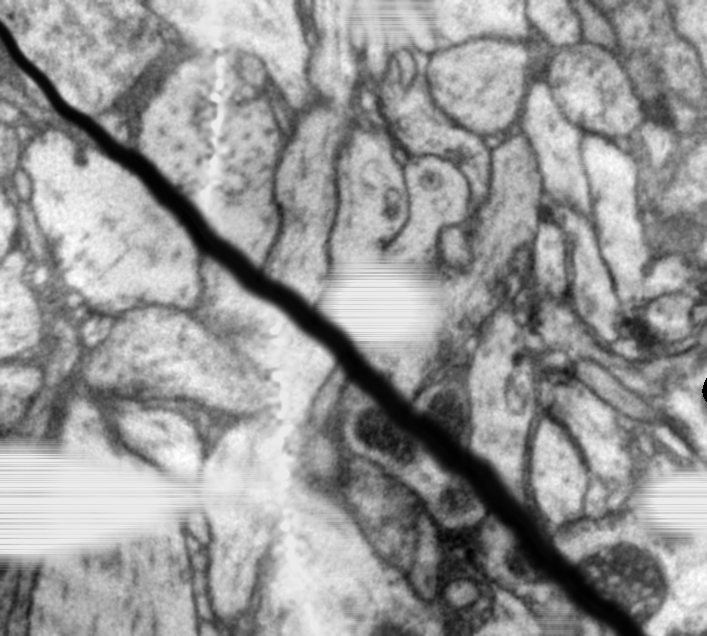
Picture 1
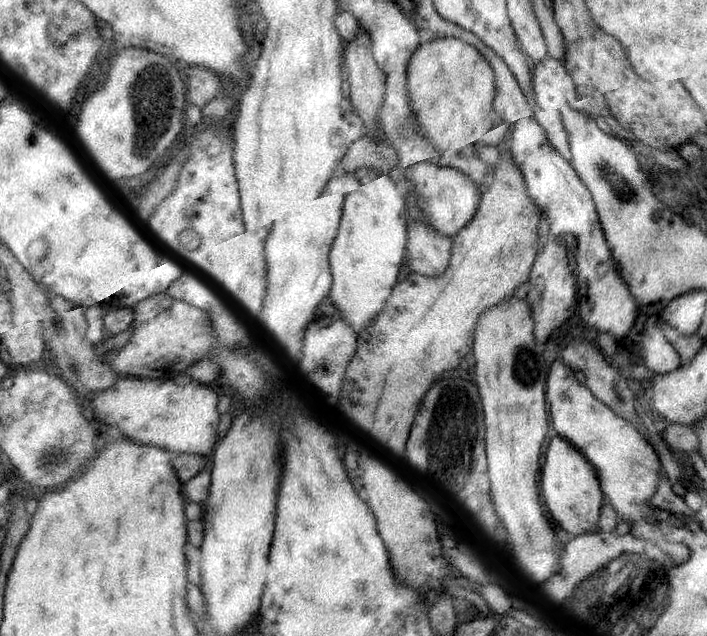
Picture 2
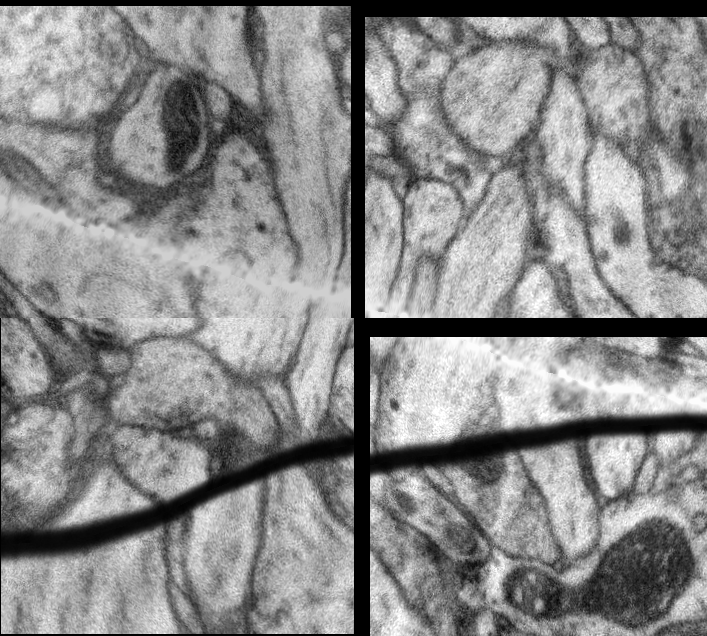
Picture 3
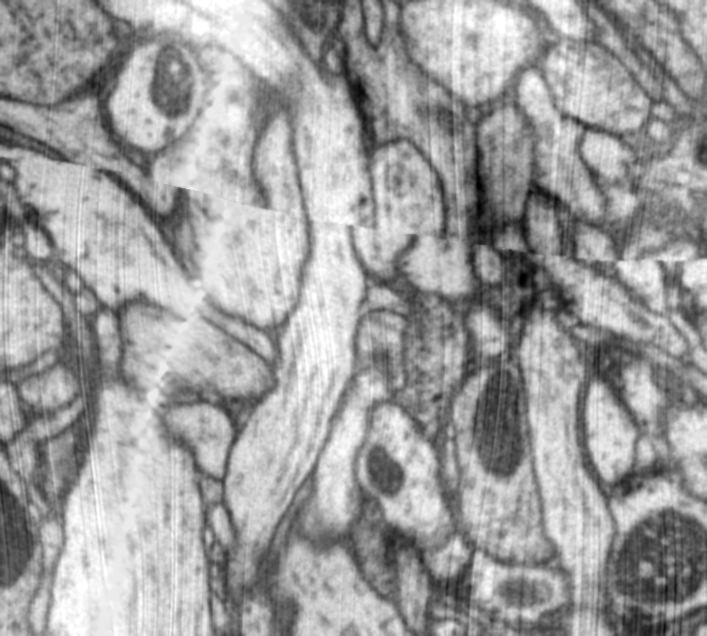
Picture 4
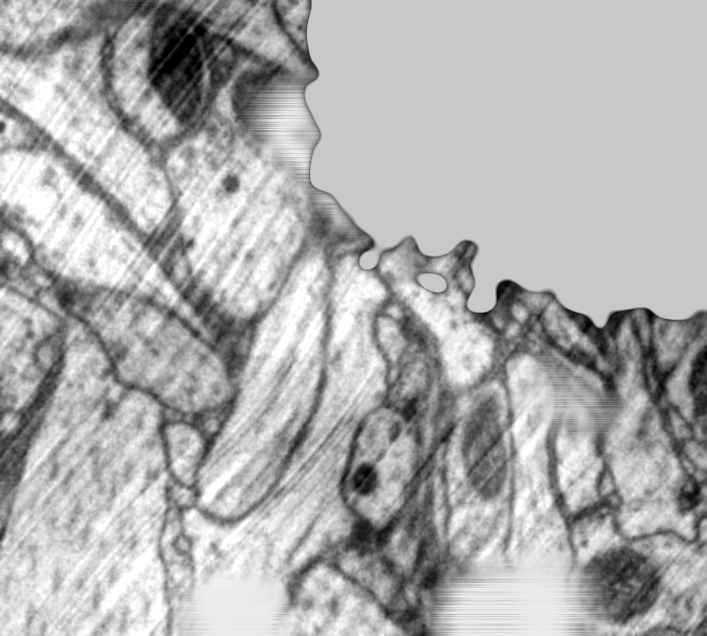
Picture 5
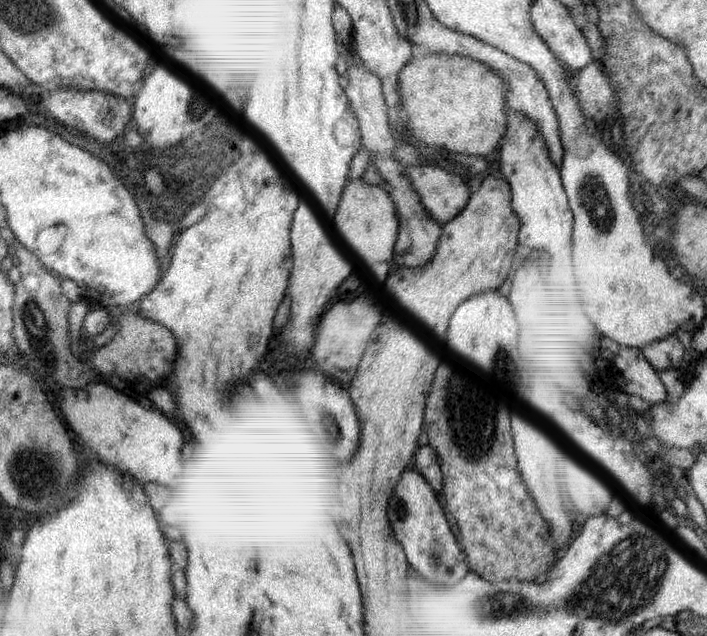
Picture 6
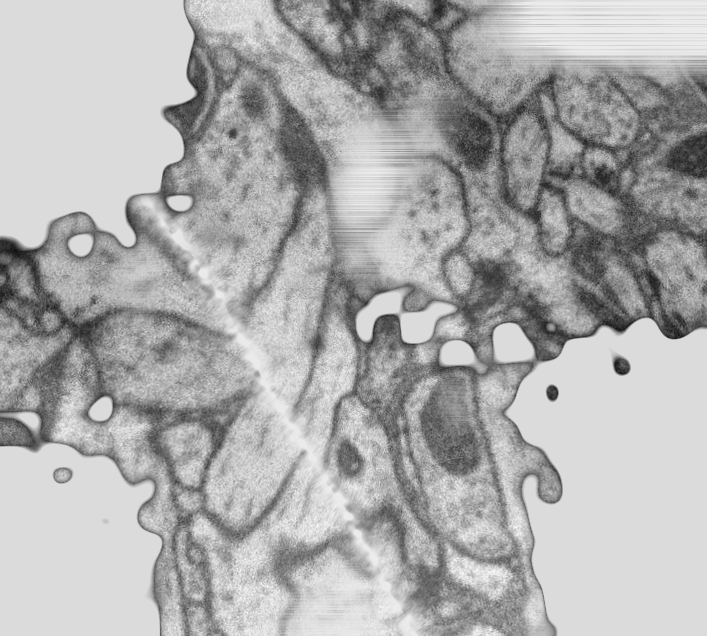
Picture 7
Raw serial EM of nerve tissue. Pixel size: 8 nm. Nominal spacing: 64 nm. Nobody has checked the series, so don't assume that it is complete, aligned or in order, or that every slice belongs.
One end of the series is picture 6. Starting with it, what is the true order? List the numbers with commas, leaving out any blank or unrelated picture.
6, 2, 3, 1, 4, 7, 5

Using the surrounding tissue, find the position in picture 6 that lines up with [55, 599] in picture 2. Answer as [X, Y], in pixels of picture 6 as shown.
[47, 635]

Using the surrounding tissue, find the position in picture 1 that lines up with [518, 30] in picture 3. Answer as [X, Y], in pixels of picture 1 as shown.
[482, 36]

